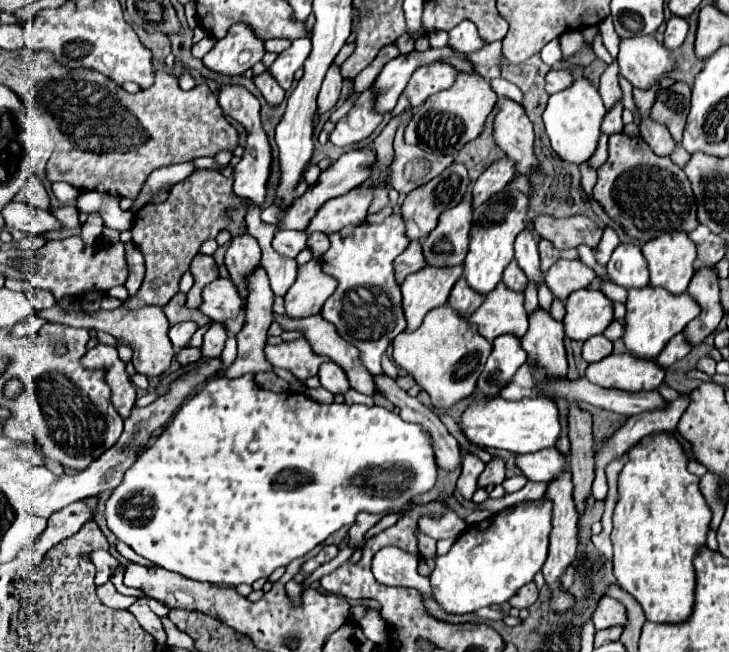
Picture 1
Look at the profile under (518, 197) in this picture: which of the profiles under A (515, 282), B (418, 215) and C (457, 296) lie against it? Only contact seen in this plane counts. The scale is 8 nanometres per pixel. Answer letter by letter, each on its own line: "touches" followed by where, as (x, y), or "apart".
A: touches (505, 268)
B: apart
C: touches (472, 287)

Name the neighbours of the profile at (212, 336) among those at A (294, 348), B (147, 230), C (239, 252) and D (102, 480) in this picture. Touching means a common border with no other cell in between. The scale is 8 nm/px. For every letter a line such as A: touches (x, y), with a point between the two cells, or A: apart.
A: apart
B: apart
C: apart
D: touches (210, 358)

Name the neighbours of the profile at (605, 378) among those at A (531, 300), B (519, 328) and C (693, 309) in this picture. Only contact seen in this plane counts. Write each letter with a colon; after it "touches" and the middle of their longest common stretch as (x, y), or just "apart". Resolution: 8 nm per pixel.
A: apart
B: apart
C: touches (640, 357)

